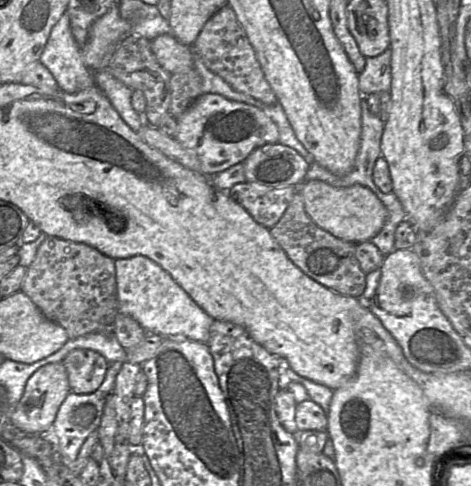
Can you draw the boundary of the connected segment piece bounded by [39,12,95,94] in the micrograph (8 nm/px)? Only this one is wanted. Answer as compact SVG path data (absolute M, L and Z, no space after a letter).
M67 12L53 26L39 61L50 71L58 87L64 92L77 93L95 84L94 72L85 65L81 47L72 35L70 18Z

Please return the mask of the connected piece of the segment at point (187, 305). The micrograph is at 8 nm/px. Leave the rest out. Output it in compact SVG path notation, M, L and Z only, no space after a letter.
M142 255L115 259L115 275L118 311L136 320L147 333L208 342L214 319L153 260Z

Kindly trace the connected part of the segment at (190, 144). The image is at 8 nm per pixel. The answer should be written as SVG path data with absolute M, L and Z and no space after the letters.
M219 94L199 96L176 121L174 138L196 155L202 172L209 177L244 162L256 148L278 143L279 139L276 124L261 109Z

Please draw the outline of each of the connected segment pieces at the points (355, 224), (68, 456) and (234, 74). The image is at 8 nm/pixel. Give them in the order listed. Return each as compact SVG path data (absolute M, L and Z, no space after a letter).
M320 180L307 182L300 191L308 216L322 229L333 236L350 242L371 241L382 229L387 218L387 209L368 188L359 184L349 187L334 187Z
M109 364L105 374L105 378L100 387L90 394L77 394L70 391L65 400L62 402L57 412L56 418L51 426L51 442L58 449L63 459L72 465L79 465L78 454L82 444L86 438L97 431L105 402L107 397L112 392L116 380L116 376L119 372L121 364Z
M224 5L210 17L191 48L211 72L220 76L234 90L249 95L267 105L278 102L264 76L243 27L229 5Z

